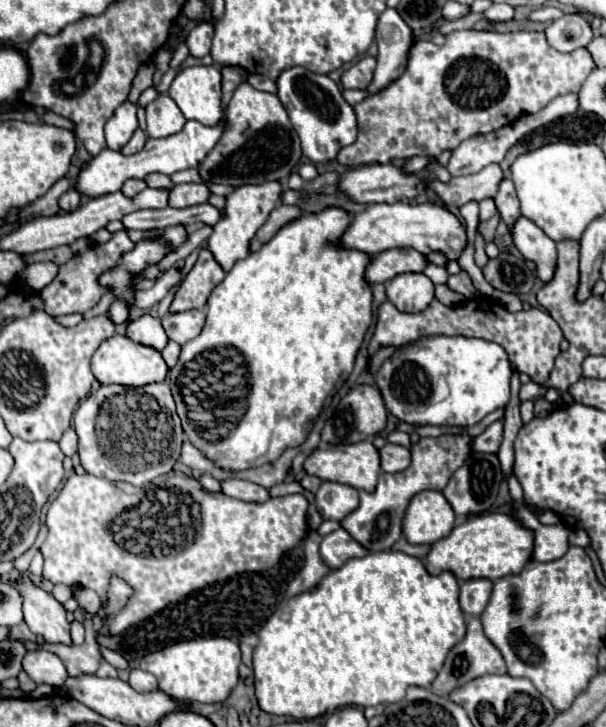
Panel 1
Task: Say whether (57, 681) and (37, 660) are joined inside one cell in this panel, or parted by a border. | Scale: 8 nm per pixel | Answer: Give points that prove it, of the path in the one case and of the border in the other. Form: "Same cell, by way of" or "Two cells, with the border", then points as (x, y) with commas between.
Same cell, by way of (51, 667)

